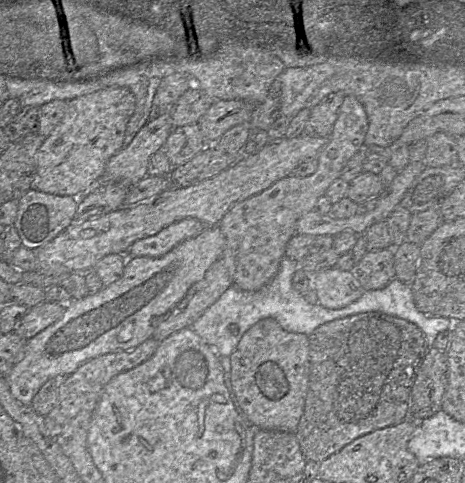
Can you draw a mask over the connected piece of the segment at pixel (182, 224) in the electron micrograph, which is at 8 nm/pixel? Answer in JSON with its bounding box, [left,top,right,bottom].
[126,218,206,258]

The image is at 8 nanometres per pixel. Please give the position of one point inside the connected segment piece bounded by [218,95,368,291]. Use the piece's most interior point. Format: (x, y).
(256, 230)

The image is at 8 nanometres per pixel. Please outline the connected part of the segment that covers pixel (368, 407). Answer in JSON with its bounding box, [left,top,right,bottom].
[295,312,429,462]

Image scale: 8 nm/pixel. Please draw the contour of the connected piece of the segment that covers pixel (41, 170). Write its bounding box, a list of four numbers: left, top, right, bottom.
[32,88,135,197]

